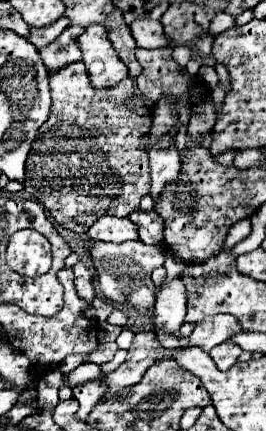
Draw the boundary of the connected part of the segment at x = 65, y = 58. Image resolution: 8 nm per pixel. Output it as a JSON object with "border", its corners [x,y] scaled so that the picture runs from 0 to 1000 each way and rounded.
{"border":[[[252,63],[199,100],[184,100],[169,114],[154,114],[154,137],[184,165],[237,160],[267,146],[305,142],[305,109],[297,109],[297,81],[312,77],[305,63]]]}

